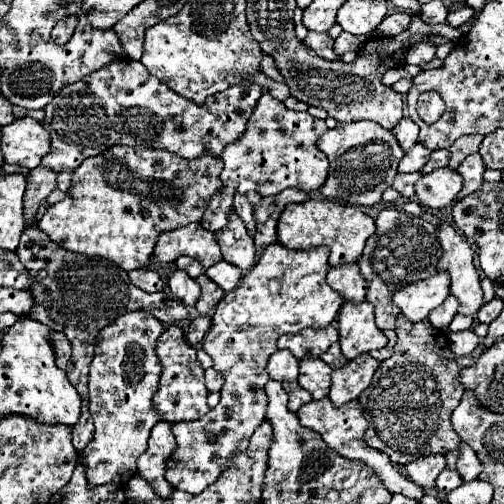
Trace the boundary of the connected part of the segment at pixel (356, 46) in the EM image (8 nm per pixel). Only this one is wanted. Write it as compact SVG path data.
M342 31L338 39L334 41L334 51L338 55L344 55L346 51L360 51L362 45L366 45L366 41L368 41L366 35L352 35L352 33Z

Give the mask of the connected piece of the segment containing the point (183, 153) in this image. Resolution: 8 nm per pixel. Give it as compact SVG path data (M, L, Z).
M112 61L86 75L74 85L66 85L46 107L44 129L50 133L52 147L40 165L54 173L74 171L84 159L102 153L114 145L166 149L182 159L198 159L204 153L220 157L224 147L238 141L248 117L262 95L258 85L234 85L204 105L194 105L150 77L140 61Z

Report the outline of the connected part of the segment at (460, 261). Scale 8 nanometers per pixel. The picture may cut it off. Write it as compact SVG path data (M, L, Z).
M450 225L438 227L438 239L444 251L438 261L438 271L450 275L450 295L460 301L458 313L474 317L484 305L480 277L474 269L474 249Z

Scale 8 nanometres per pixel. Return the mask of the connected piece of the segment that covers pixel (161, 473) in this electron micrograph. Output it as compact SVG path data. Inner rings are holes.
M160 421L154 425L150 433L148 449L138 459L138 475L144 477L154 489L154 493L158 493L158 497L162 499L168 499L174 491L174 487L166 479L166 463L174 453L174 449L176 449L176 439L170 423Z

